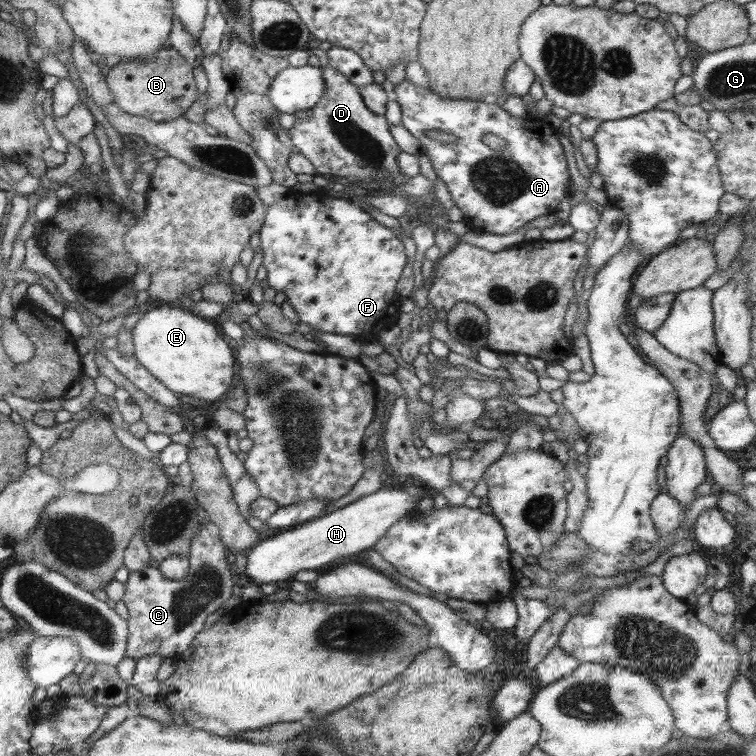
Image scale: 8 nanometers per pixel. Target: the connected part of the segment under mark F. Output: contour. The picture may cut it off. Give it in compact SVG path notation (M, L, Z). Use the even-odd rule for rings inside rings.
M292 192L266 208L258 236L259 249L263 252L260 265L266 270L267 284L284 295L299 321L321 332L351 336L363 343L376 340L381 330L396 325L401 298L395 293L395 285L407 260L402 243L391 230L349 203L345 195Z

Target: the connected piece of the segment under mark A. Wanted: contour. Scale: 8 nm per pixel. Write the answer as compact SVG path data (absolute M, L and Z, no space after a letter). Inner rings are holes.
M407 78L393 86L395 101L401 111L400 123L407 132L419 141L418 154L425 155L432 164L437 178L444 182L445 188L451 195L463 217L466 218L473 232L495 235L507 235L525 226L539 216L551 216L557 211L560 201L570 197L566 192L568 170L563 148L559 143L560 131L550 123L539 118L514 117L501 107L499 102L481 102L471 99L443 99L429 91L429 88L417 88ZM427 130L442 130L455 136L451 142L438 142L425 136ZM483 134L493 134L505 140L505 147L491 149L482 141Z

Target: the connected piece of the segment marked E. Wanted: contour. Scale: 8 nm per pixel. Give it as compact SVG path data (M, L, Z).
M159 305L145 312L139 321L133 324L133 355L141 366L145 367L151 376L157 378L165 388L188 400L192 397L213 402L219 400L231 388L235 357L233 350L227 345L226 337L222 335L219 326L215 326L201 317L191 315L187 310L177 305Z

